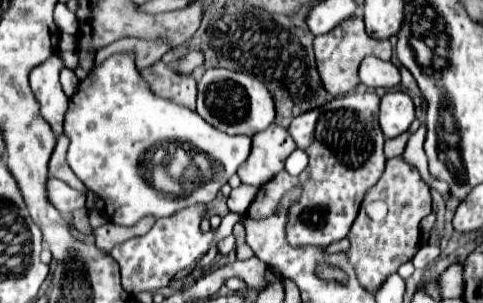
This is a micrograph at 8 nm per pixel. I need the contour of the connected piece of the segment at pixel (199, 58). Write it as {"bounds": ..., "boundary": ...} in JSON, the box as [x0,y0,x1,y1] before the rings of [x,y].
{"bounds":[177,51,203,73],"boundary":[[[193,51],[193,53],[189,53],[185,59],[181,59],[179,61],[179,65],[177,65],[177,69],[181,69],[181,73],[193,73],[197,67],[201,67],[203,65],[203,55],[199,53],[199,51]]]}

